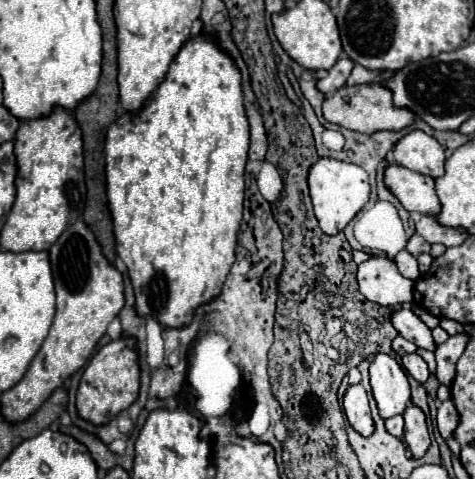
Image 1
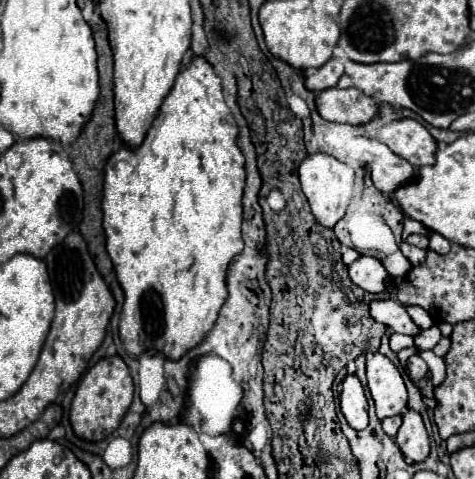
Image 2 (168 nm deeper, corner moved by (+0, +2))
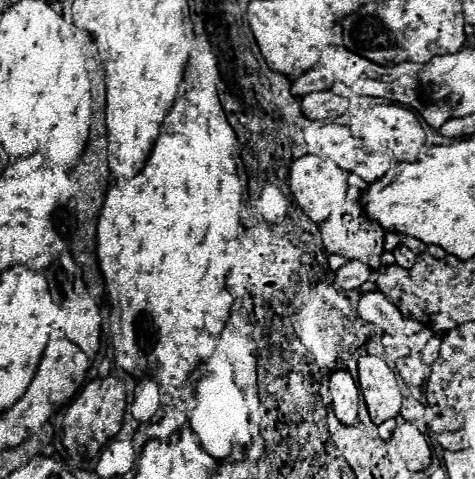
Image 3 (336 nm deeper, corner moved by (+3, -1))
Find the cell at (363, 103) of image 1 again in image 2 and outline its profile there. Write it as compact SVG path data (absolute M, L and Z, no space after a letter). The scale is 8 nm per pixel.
M327 88L315 98L317 112L329 122L365 124L377 116L377 102L357 88Z

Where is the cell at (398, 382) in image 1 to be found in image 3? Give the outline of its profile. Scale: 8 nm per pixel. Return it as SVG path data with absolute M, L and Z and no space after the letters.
M360 357L360 387L368 403L370 417L376 425L400 413L402 393L398 387L398 377L382 357Z

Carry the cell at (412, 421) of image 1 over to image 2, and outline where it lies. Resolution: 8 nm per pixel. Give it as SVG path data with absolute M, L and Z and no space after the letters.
M407 410L403 414L403 424L395 436L395 442L401 454L411 462L423 462L429 456L429 436L419 412Z

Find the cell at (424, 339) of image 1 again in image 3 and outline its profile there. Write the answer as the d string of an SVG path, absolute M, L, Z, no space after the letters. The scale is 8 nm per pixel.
M378 291L362 297L360 315L364 321L384 329L390 335L398 335L404 329L404 315L400 315L400 309Z

